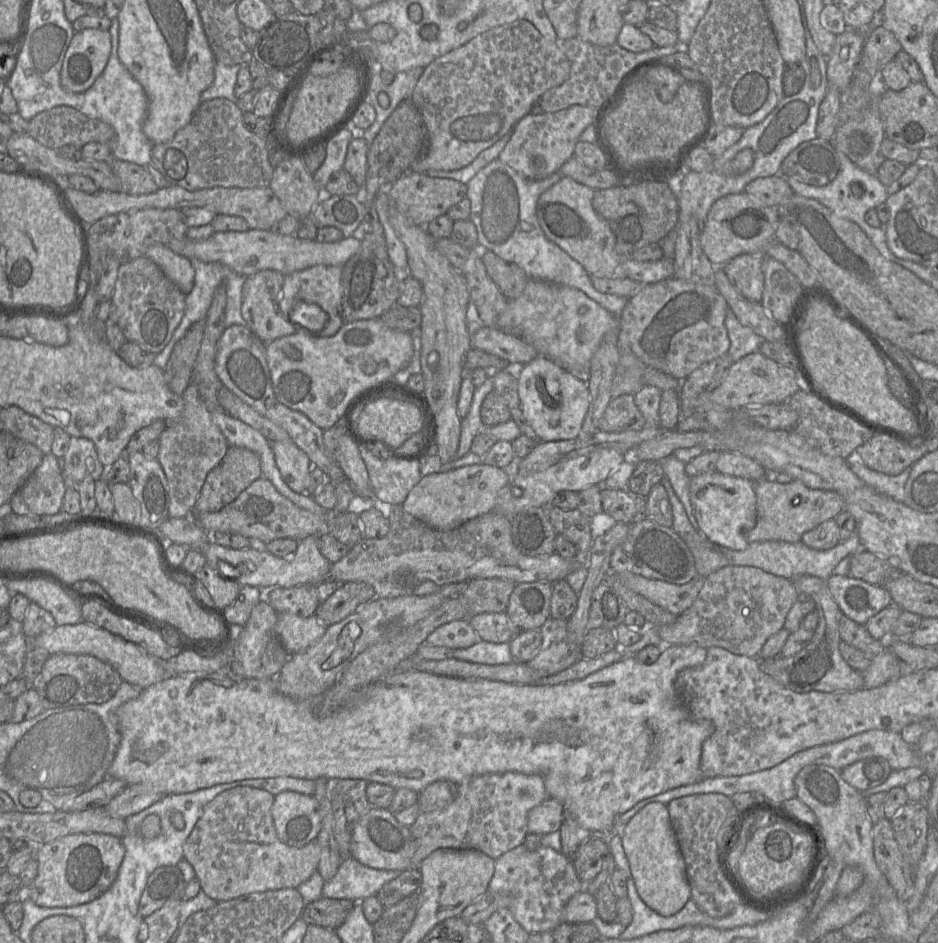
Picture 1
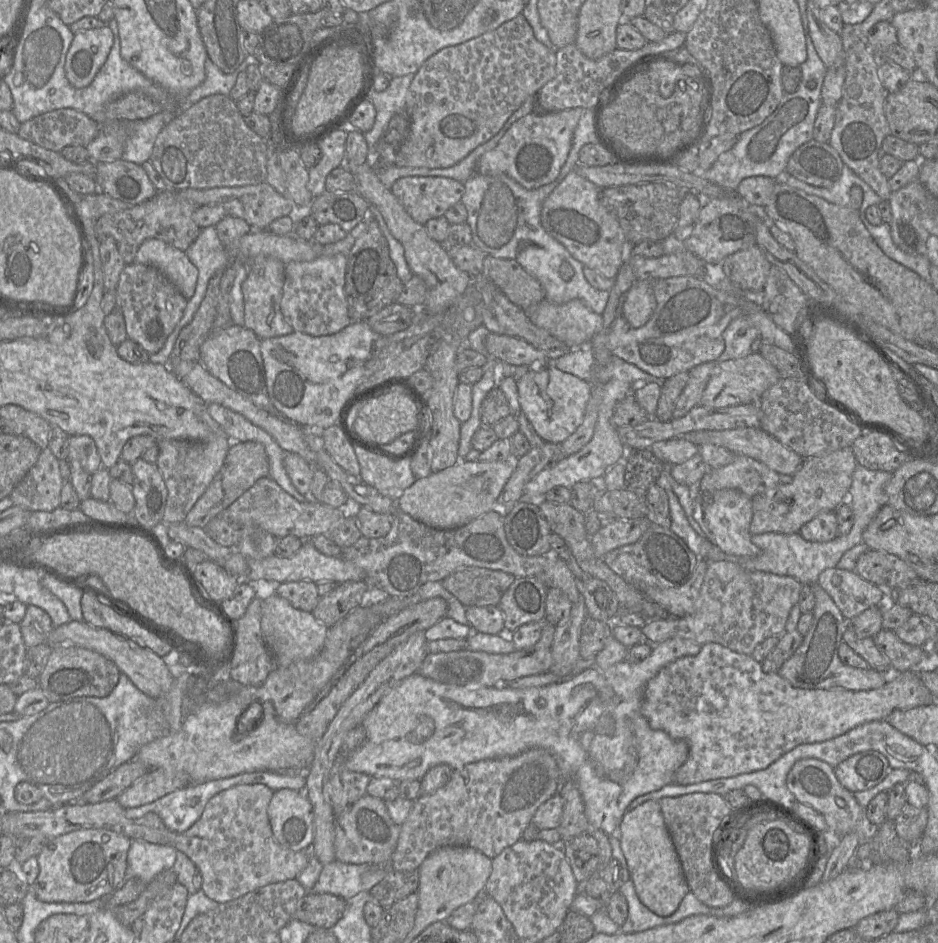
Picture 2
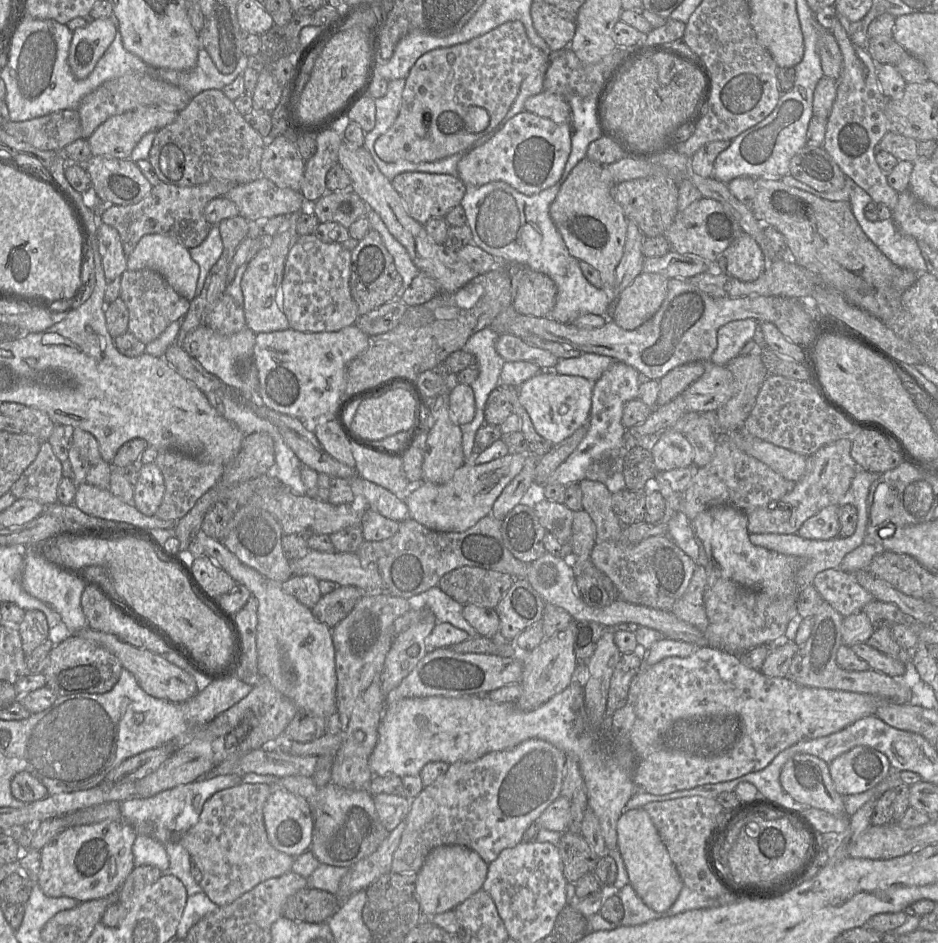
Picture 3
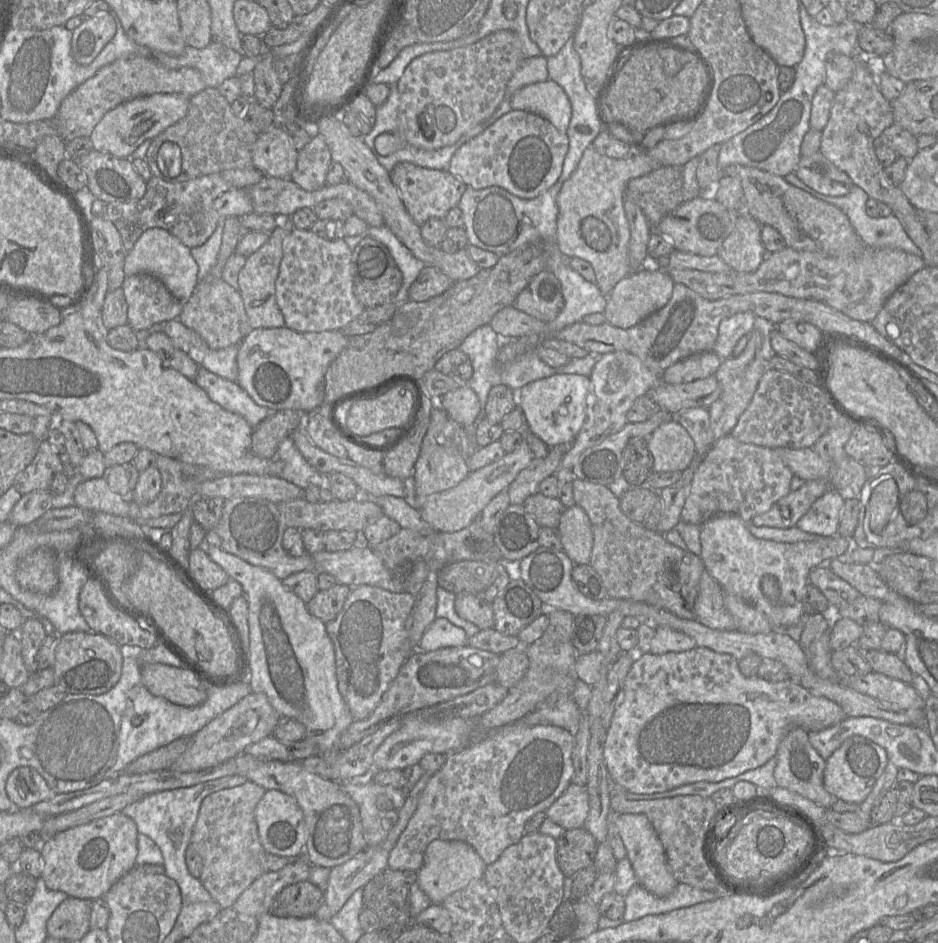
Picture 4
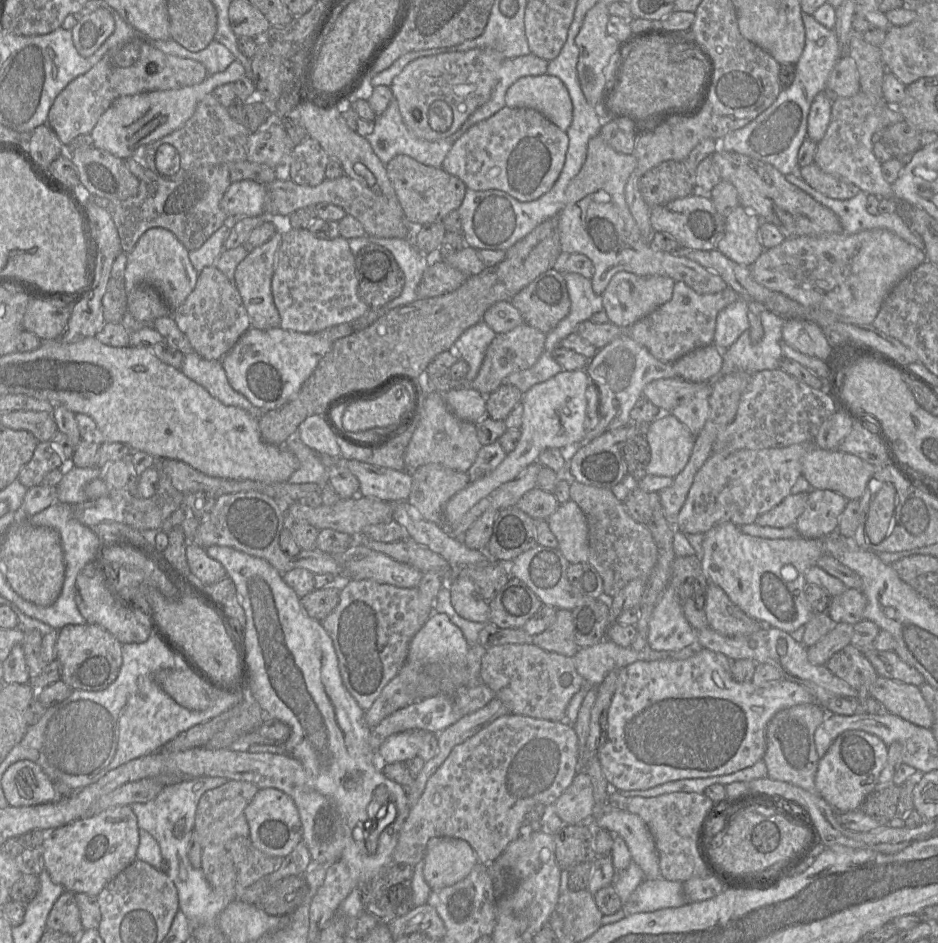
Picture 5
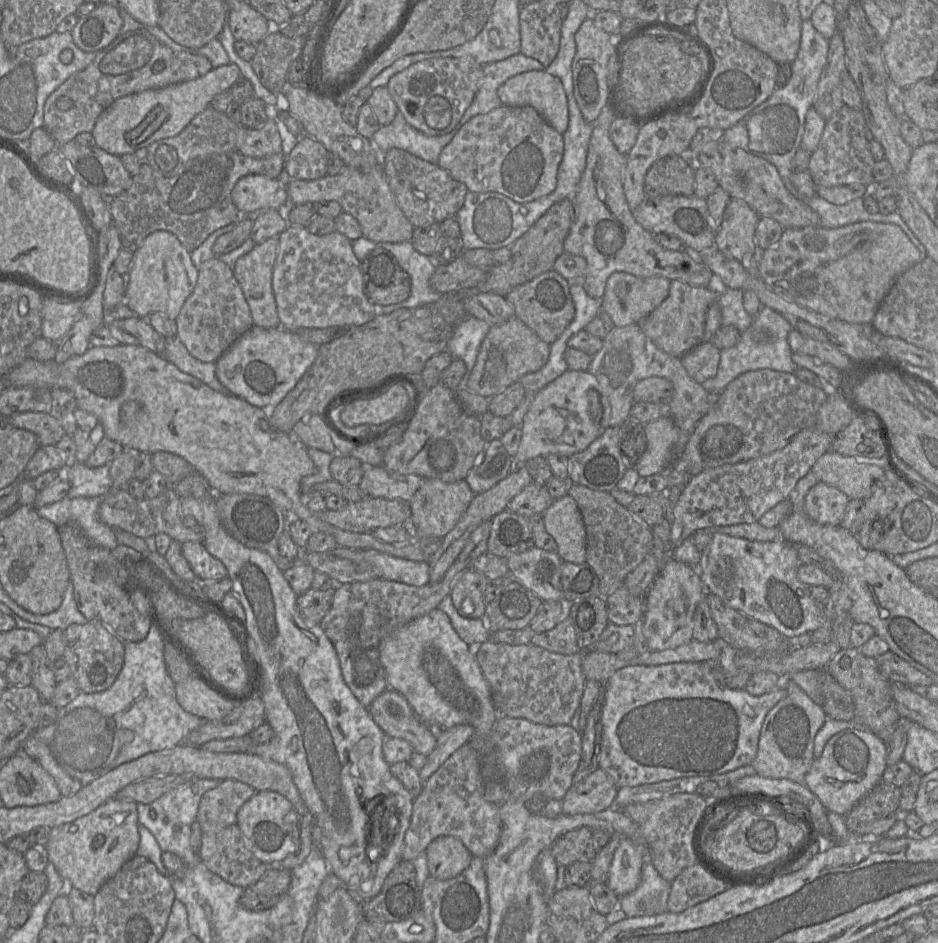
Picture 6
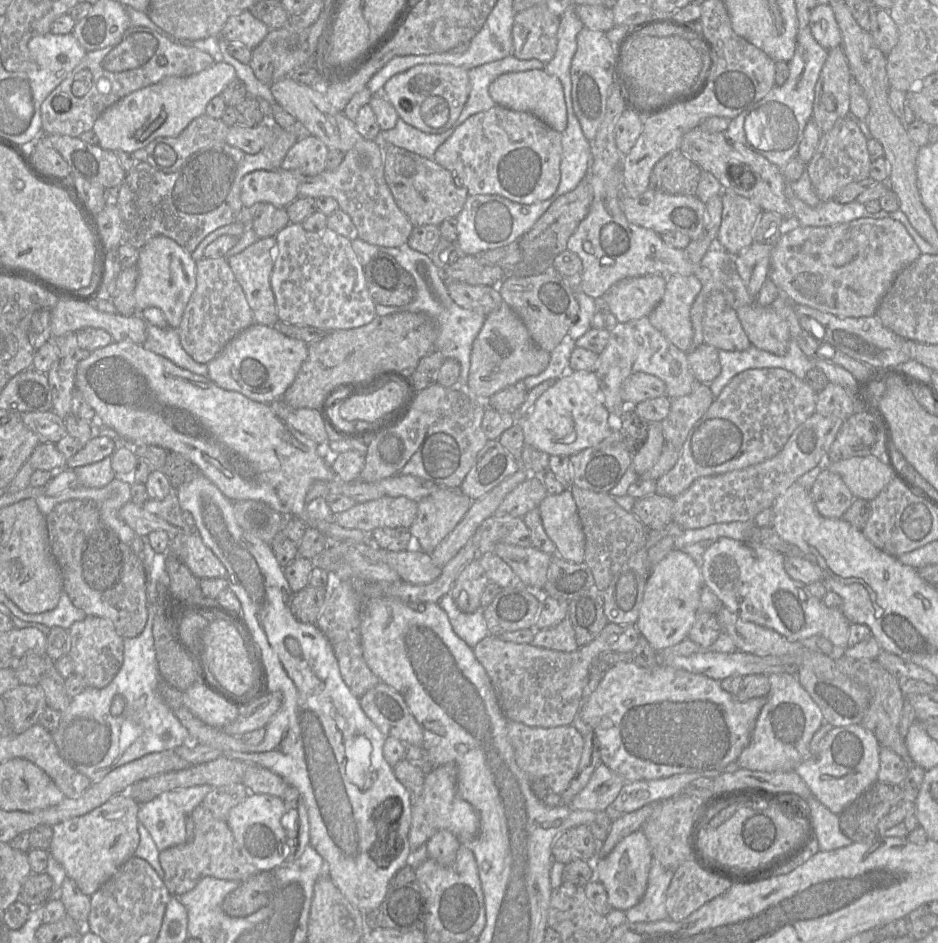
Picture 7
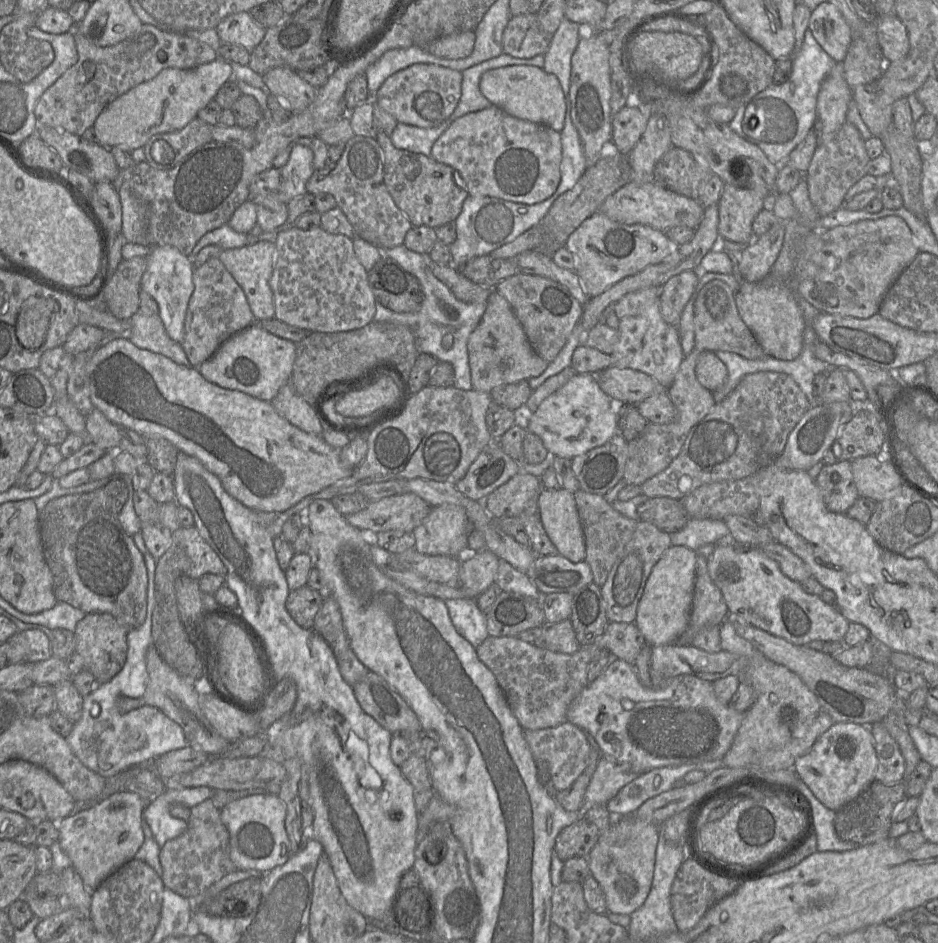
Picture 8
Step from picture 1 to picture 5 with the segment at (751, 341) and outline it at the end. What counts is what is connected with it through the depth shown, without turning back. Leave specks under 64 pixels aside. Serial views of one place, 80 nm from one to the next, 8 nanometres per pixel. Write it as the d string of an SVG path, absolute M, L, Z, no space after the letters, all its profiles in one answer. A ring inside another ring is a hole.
M740 297L719 312L712 344L722 352L749 329L748 303L749 299Z

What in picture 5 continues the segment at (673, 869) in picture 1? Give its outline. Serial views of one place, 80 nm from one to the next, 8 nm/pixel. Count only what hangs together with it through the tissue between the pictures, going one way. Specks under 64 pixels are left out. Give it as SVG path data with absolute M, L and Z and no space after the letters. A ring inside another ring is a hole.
M609 808L587 823L594 830L604 829L623 838L632 861L642 869L645 879L660 878L659 857L654 839L639 816Z

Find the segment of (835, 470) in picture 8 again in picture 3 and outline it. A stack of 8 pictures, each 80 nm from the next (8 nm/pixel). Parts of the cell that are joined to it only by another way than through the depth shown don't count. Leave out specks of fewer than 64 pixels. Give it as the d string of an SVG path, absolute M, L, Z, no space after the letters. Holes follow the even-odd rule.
M830 505L808 518L797 534L810 540L828 540L839 536L839 505Z

